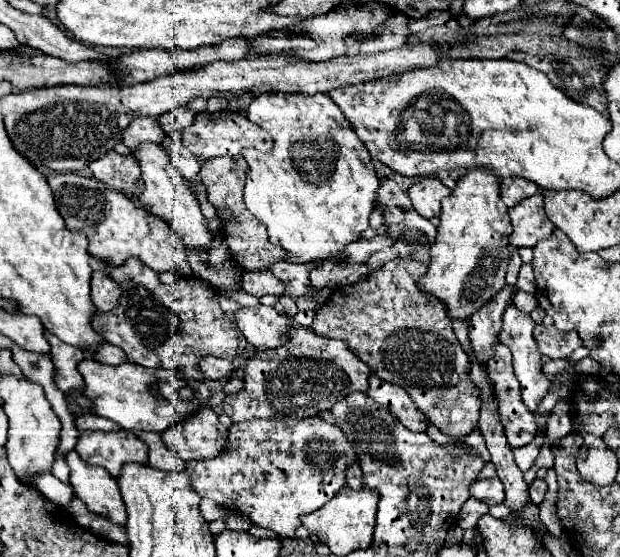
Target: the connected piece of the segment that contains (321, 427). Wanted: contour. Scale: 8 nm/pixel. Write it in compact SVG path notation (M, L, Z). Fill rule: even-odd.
M307 417L303 421L285 419L251 419L243 423L233 423L229 429L227 449L215 457L215 461L191 461L187 465L187 475L191 477L193 489L199 497L213 499L217 505L243 513L253 525L265 527L277 533L279 539L295 537L295 529L301 525L301 515L321 509L337 491L345 485L345 469L355 463L353 447L349 445L343 431L321 417Z

